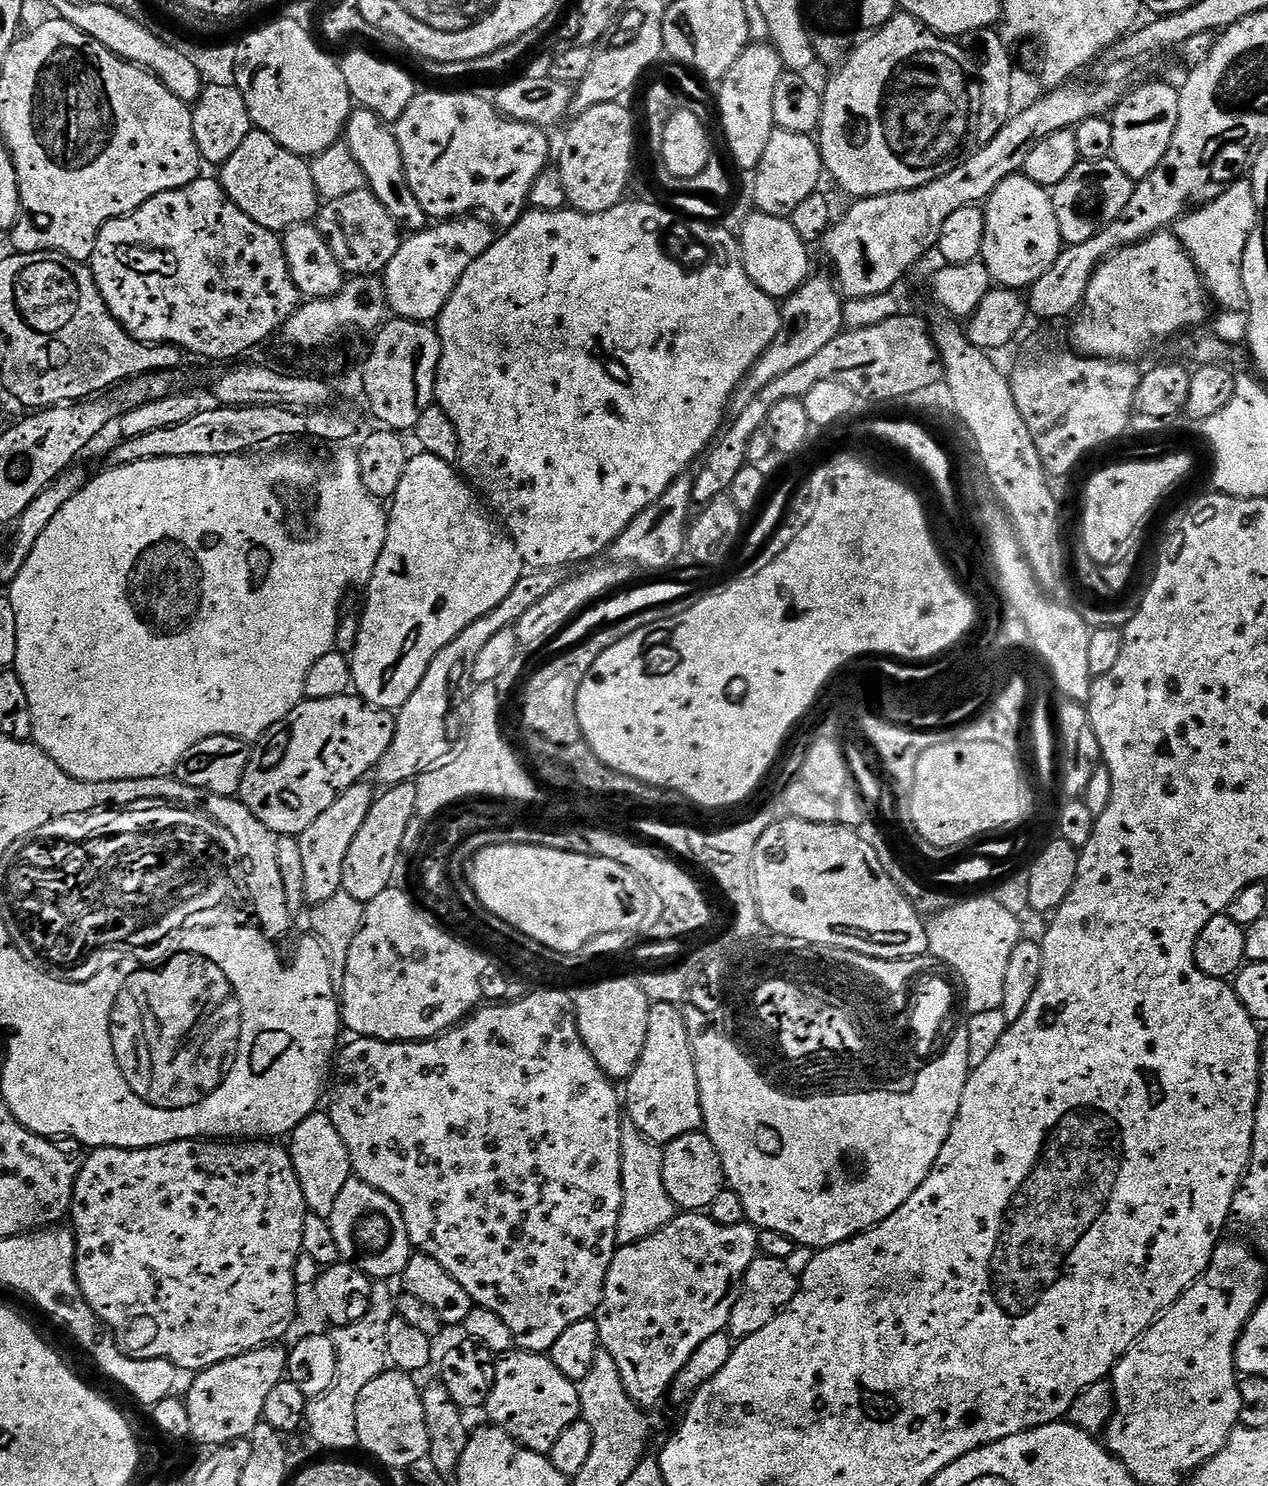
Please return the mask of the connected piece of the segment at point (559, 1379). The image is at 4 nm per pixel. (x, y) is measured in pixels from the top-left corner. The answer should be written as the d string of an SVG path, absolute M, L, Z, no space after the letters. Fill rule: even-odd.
M513 1350L503 1357L496 1365L494 1386L488 1395L486 1413L493 1425L501 1428L506 1435L535 1452L551 1453L554 1442L562 1438L562 1434L575 1420L581 1419L580 1389L577 1381L566 1378L558 1366L547 1355L538 1352Z

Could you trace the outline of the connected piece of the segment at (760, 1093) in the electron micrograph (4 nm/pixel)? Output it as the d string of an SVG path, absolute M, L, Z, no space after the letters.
M688 1002L683 1005L682 1011L690 1034L692 1053L694 1054L696 1073L698 1074L698 1090L700 1091L702 1114L704 1115L703 1131L710 1138L710 1142L714 1142L714 1150L720 1152L720 1161L724 1167L724 1178L727 1187L736 1192L738 1198L742 1198L745 1221L751 1224L753 1228L760 1232L778 1230L778 1234L786 1234L786 1238L790 1238L801 1248L811 1248L813 1250L829 1248L835 1244L846 1242L863 1232L869 1232L877 1224L882 1223L886 1218L890 1218L890 1214L898 1211L908 1201L910 1194L914 1194L914 1190L918 1190L918 1186L922 1186L922 1182L926 1182L934 1162L950 1134L954 1118L958 1114L958 1106L962 1102L962 1090L966 1090L966 1082L970 1071L968 1063L970 1046L965 1043L965 1038L958 1038L954 1041L954 1046L948 1051L948 1056L944 1056L944 1060L940 1060L940 1064L932 1064L932 1068L928 1068L928 1072L924 1072L924 1076L920 1076L916 1093L912 1096L894 1097L885 1095L876 1099L867 1099L858 1097L858 1095L834 1097L831 1094L825 1094L825 1096L812 1094L805 1098L789 1094L783 1090L774 1090L773 1085L764 1079L764 1073L760 1071L753 1061L752 1064L748 1061L747 1054L734 1041L727 1040L718 1029L711 1028L708 1025L708 1022L710 1022L709 1017L704 1015L702 1010L696 1009L694 1005Z

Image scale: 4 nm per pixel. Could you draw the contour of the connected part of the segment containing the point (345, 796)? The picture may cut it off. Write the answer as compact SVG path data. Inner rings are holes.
M361 782L347 788L334 806L322 810L322 814L318 814L318 818L314 818L298 838L302 846L302 871L306 873L304 899L309 905L326 902L326 898L334 898L334 894L343 889L342 870L346 866L346 854L350 854L350 842L354 842L358 830L362 830L362 822L366 822L366 814L370 814L374 799L373 785L369 784Z

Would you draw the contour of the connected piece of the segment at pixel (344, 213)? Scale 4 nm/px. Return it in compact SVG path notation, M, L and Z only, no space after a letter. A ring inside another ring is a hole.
M367 187L355 194L345 194L342 198L327 201L317 211L314 221L316 229L326 238L334 258L344 267L349 277L375 276L390 266L390 258L398 254L402 239L402 229L398 221L390 218L390 210L378 202L378 198Z

